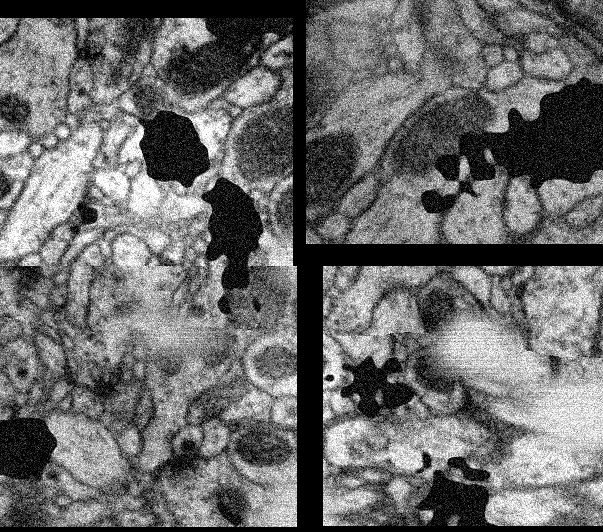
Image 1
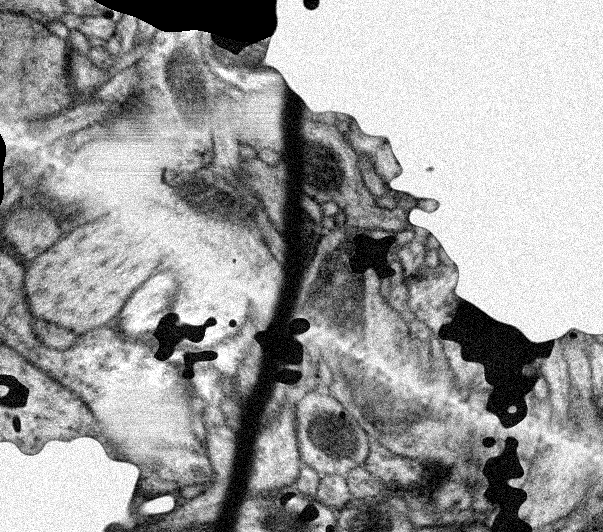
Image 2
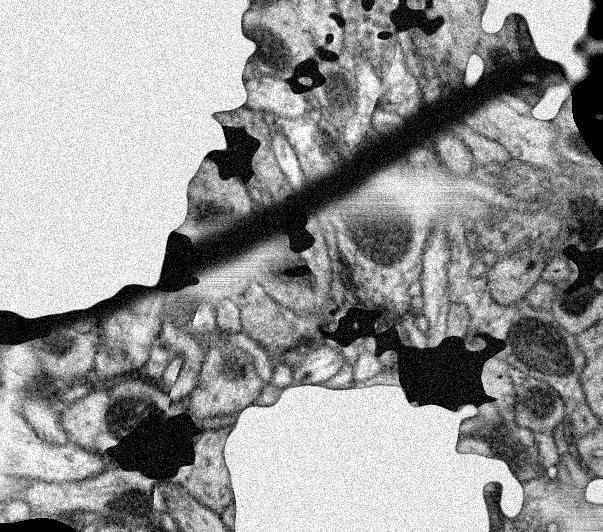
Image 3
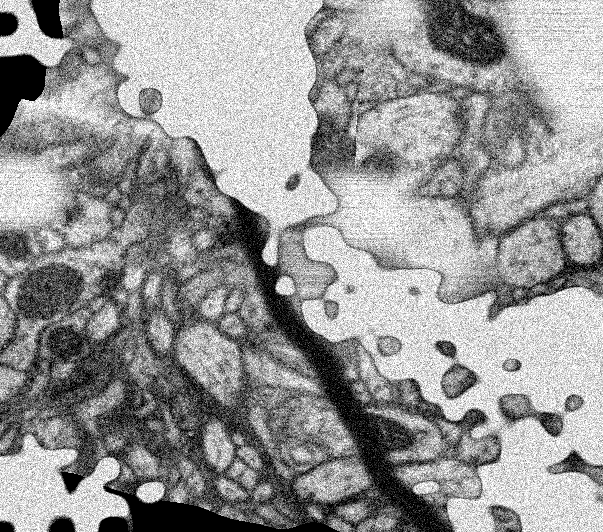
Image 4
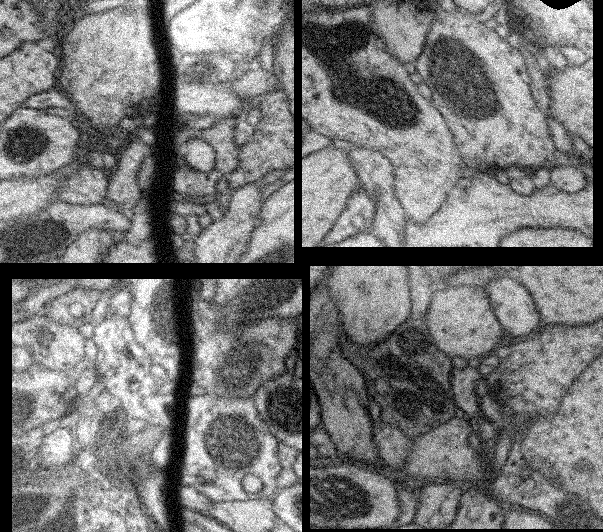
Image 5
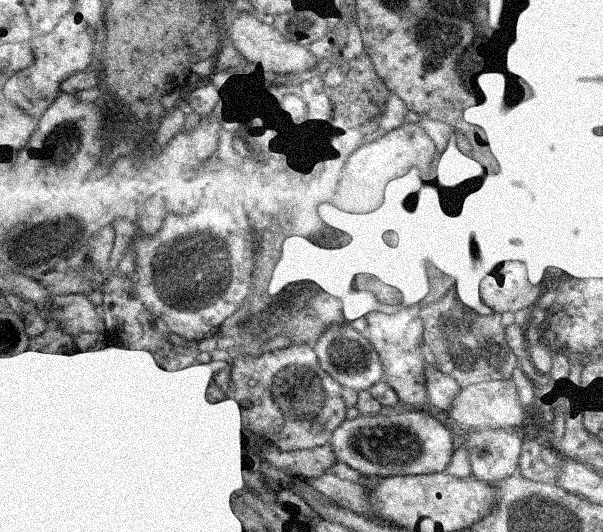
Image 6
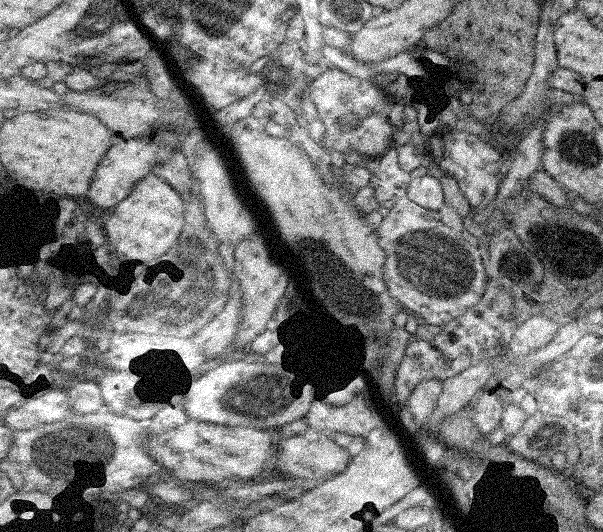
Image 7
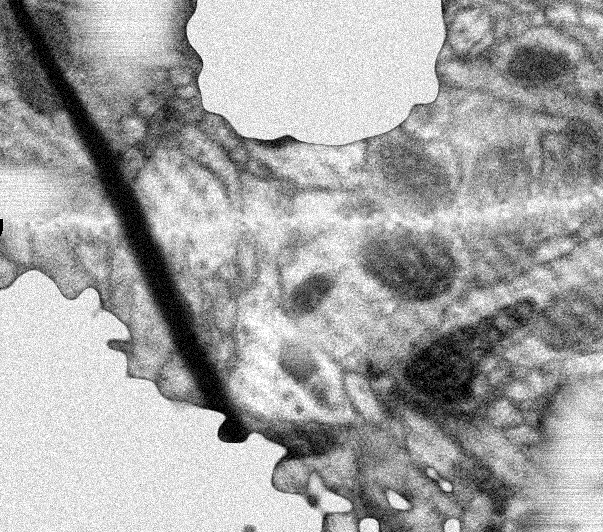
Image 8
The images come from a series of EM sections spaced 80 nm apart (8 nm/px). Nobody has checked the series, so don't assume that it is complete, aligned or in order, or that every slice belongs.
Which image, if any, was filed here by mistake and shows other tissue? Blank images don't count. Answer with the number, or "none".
8

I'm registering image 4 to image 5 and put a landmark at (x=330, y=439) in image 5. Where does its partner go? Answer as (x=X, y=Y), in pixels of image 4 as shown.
(x=366, y=387)

